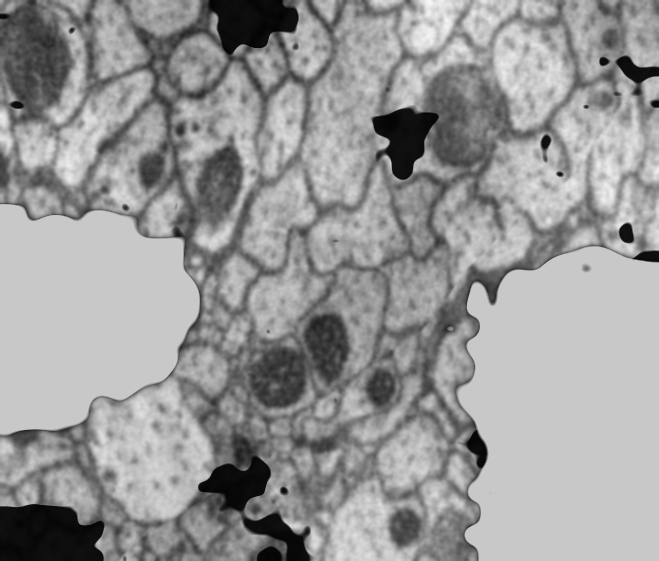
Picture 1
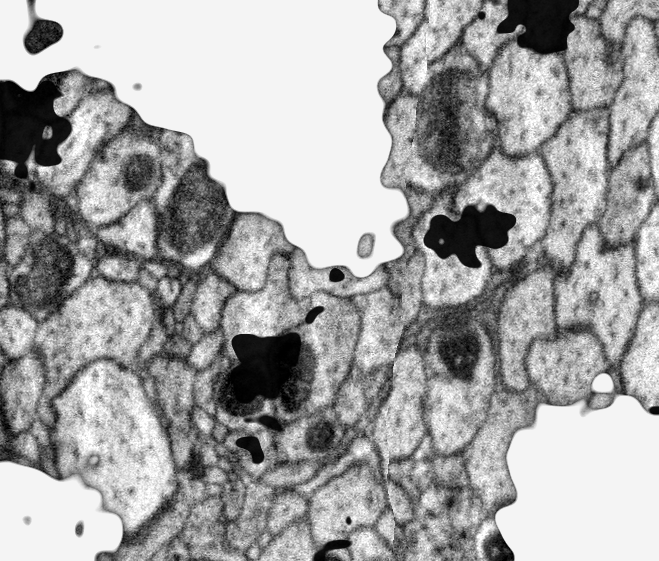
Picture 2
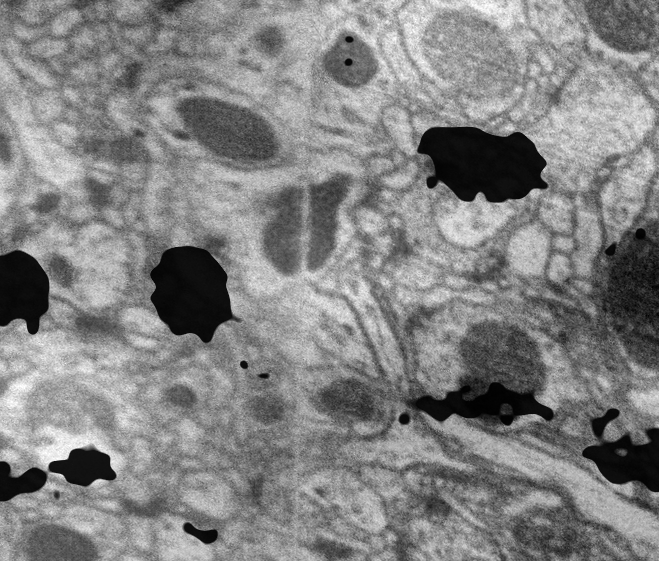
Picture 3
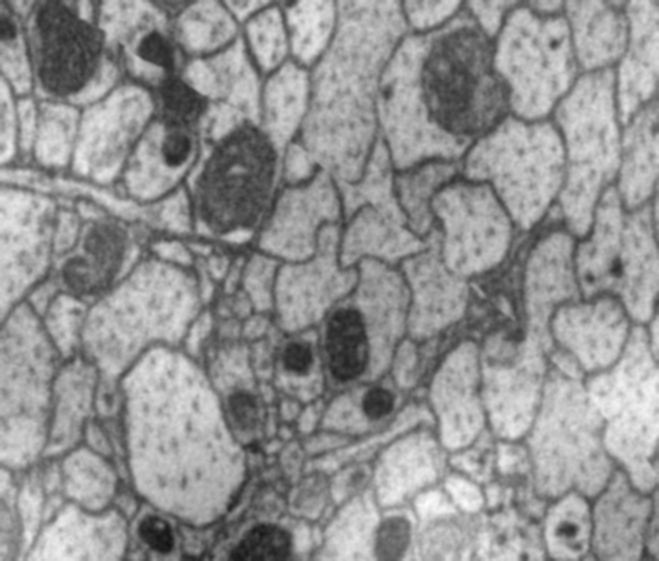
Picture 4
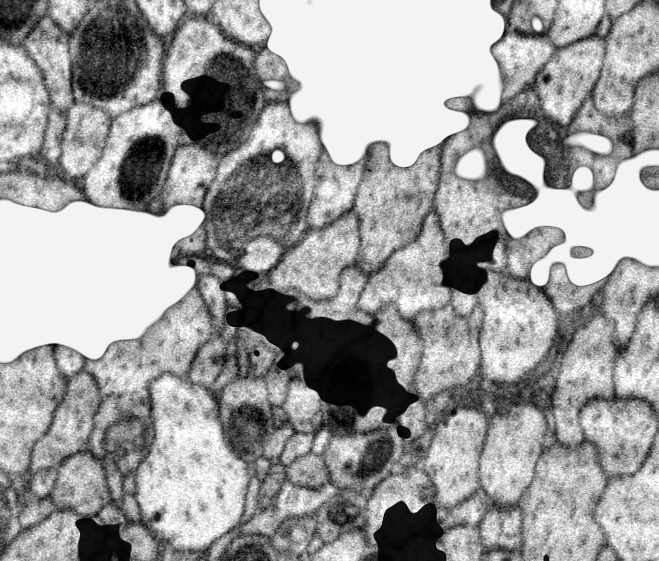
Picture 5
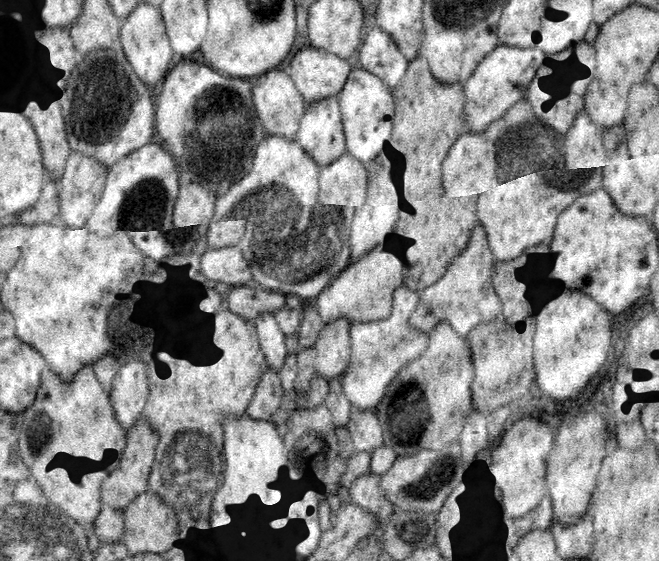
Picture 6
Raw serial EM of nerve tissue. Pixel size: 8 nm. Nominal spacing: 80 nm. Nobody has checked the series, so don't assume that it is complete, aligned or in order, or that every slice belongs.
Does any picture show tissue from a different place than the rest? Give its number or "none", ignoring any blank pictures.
3

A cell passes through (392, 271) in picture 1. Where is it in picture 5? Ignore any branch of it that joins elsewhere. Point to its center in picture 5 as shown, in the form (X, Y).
(452, 356)

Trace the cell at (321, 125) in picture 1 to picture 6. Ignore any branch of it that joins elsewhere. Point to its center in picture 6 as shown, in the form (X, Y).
(435, 224)

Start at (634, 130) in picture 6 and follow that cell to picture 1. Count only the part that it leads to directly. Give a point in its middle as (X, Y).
(595, 36)

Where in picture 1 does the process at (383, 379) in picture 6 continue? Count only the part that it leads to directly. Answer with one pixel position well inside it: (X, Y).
(277, 300)

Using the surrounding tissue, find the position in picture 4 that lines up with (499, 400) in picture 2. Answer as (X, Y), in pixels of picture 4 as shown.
(556, 375)

